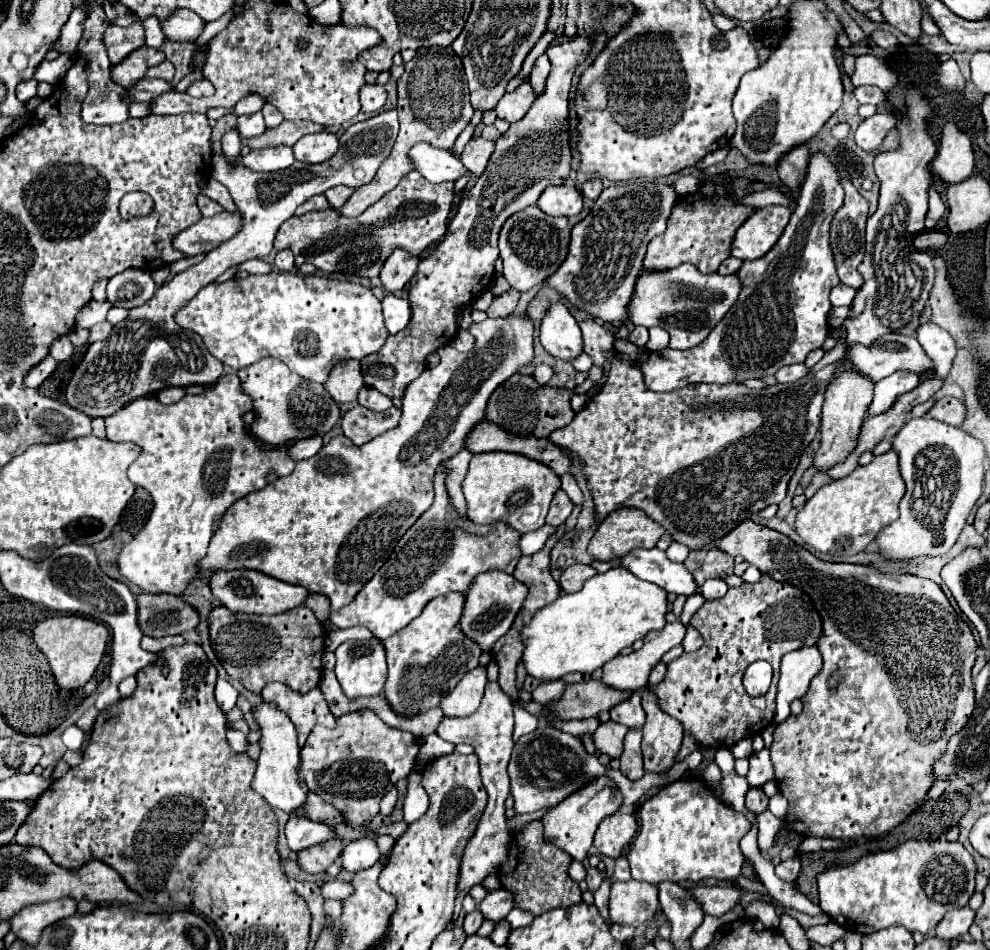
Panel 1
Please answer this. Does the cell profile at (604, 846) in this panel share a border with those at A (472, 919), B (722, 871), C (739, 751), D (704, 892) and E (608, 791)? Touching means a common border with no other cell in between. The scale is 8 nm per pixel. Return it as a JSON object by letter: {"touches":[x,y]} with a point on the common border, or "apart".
{"A":"apart","B":{"touches":[634,835]},"C":"apart","D":"apart","E":{"touches":[599,824]}}

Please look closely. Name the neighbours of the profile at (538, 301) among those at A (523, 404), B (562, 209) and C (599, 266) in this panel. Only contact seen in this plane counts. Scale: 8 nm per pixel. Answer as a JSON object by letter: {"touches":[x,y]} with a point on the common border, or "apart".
{"A":"apart","B":"apart","C":{"touches":[557,292]}}

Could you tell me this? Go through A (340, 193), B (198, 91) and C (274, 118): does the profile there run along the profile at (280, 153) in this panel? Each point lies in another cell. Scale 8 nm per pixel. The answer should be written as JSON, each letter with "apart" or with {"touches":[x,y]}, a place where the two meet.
{"A":"apart","B":"apart","C":"apart"}

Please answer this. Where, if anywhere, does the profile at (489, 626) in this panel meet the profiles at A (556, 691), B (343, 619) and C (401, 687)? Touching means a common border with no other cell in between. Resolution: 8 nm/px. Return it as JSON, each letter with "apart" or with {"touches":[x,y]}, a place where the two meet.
{"A":"apart","B":{"touches":[488,571]},"C":{"touches":[462,629]}}

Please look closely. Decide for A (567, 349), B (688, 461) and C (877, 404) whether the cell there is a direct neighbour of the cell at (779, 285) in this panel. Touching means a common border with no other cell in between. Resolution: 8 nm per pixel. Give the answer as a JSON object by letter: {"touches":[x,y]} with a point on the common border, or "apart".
{"A":"apart","B":{"touches":[680,387]},"C":"apart"}

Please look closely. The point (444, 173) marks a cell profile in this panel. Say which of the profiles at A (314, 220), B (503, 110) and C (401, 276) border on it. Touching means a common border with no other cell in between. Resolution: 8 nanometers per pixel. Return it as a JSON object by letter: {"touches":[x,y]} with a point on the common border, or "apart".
{"A":{"touches":[431,181]},"B":"apart","C":"apart"}

